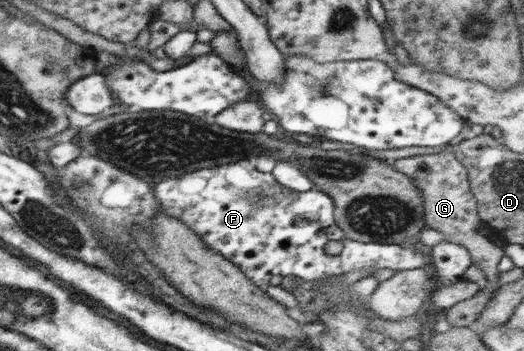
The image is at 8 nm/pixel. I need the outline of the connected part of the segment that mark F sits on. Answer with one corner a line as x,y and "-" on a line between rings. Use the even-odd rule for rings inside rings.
241,160
235,163
203,168
187,174
160,178
153,188
154,195
161,209
169,216
180,220
185,226
194,230
208,248
219,253
223,258
239,266
243,274
258,287
265,287
272,276
298,276
304,281
321,280
341,274
356,273
369,275
375,269
413,270
425,267
427,260
413,247
405,249
401,245
379,243
357,243
350,241
337,226
334,218
334,200
317,188
305,192
295,192
279,184
272,173
257,171
255,161
-
329,240
343,244
340,254
329,255
325,246

